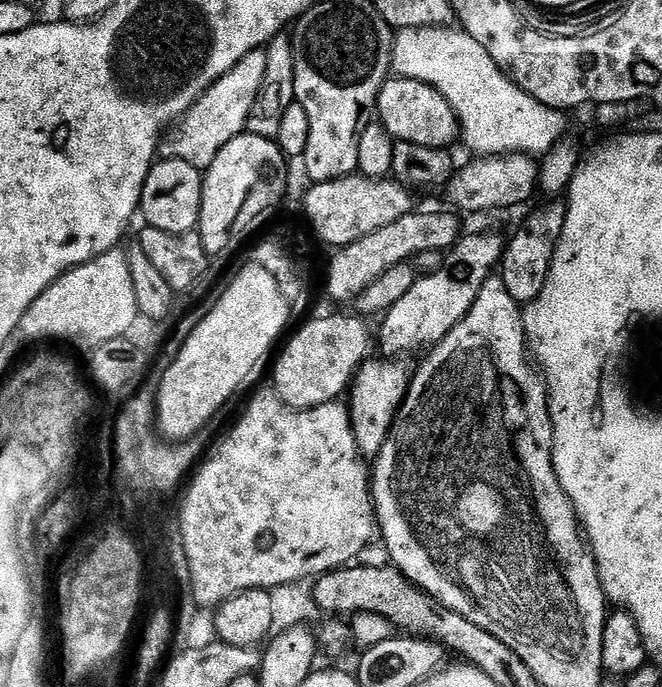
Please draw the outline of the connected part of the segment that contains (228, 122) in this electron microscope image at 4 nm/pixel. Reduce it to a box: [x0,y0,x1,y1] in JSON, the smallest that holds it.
[162,47,266,170]

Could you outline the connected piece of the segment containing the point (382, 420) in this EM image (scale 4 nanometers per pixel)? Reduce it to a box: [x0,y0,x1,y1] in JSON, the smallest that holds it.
[350,359,410,458]

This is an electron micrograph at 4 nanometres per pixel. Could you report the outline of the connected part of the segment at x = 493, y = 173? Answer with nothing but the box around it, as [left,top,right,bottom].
[446,154,538,212]

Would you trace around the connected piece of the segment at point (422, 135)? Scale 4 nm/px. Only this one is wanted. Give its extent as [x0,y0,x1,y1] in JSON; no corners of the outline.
[375,75,460,149]

